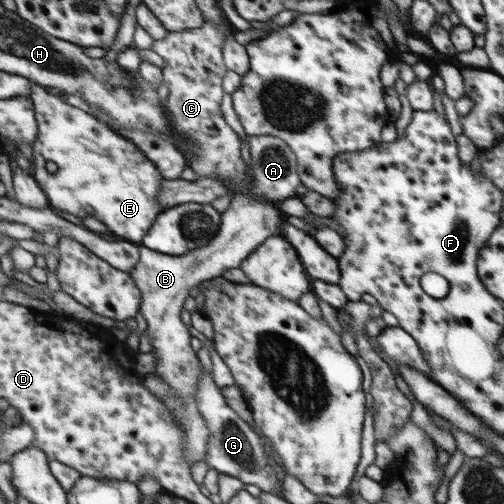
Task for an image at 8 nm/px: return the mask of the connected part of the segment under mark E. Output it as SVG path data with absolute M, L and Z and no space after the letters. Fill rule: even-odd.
M32 83L30 99L35 106L35 118L39 121L39 137L31 144L33 153L32 175L46 193L52 209L68 212L75 217L96 217L104 223L117 239L140 242L161 213L160 192L164 182L163 175L132 140L115 132L110 125L100 121L89 113L62 102L58 96L52 96L48 90Z

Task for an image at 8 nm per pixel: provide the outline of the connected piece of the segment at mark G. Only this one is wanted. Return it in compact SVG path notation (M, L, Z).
M202 365L197 403L200 414L203 414L208 428L211 430L206 458L206 462L211 468L216 469L218 472L234 475L244 484L254 484L260 490L272 495L277 494L277 488L280 486L282 490L282 483L279 483L281 480L276 474L276 468L270 465L266 456L262 438L254 432L248 423L238 417L238 414L233 409L230 409L224 395L220 393L220 388L214 383L212 376L204 371Z

